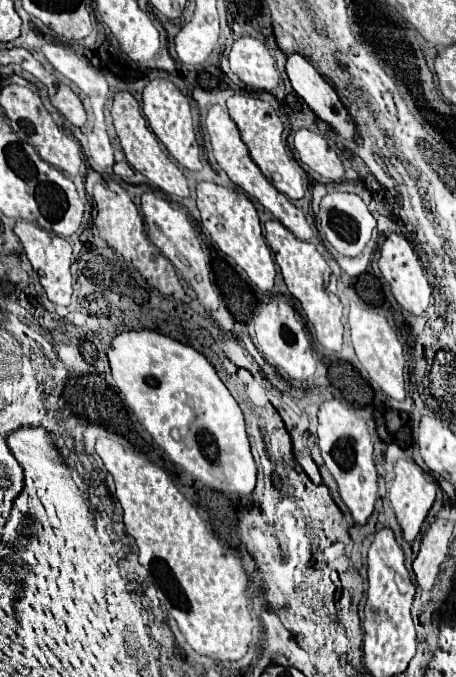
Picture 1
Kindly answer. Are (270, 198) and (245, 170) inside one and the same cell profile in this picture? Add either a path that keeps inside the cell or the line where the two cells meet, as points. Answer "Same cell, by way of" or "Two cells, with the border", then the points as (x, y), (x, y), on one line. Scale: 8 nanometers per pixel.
Same cell, by way of (258, 182)

